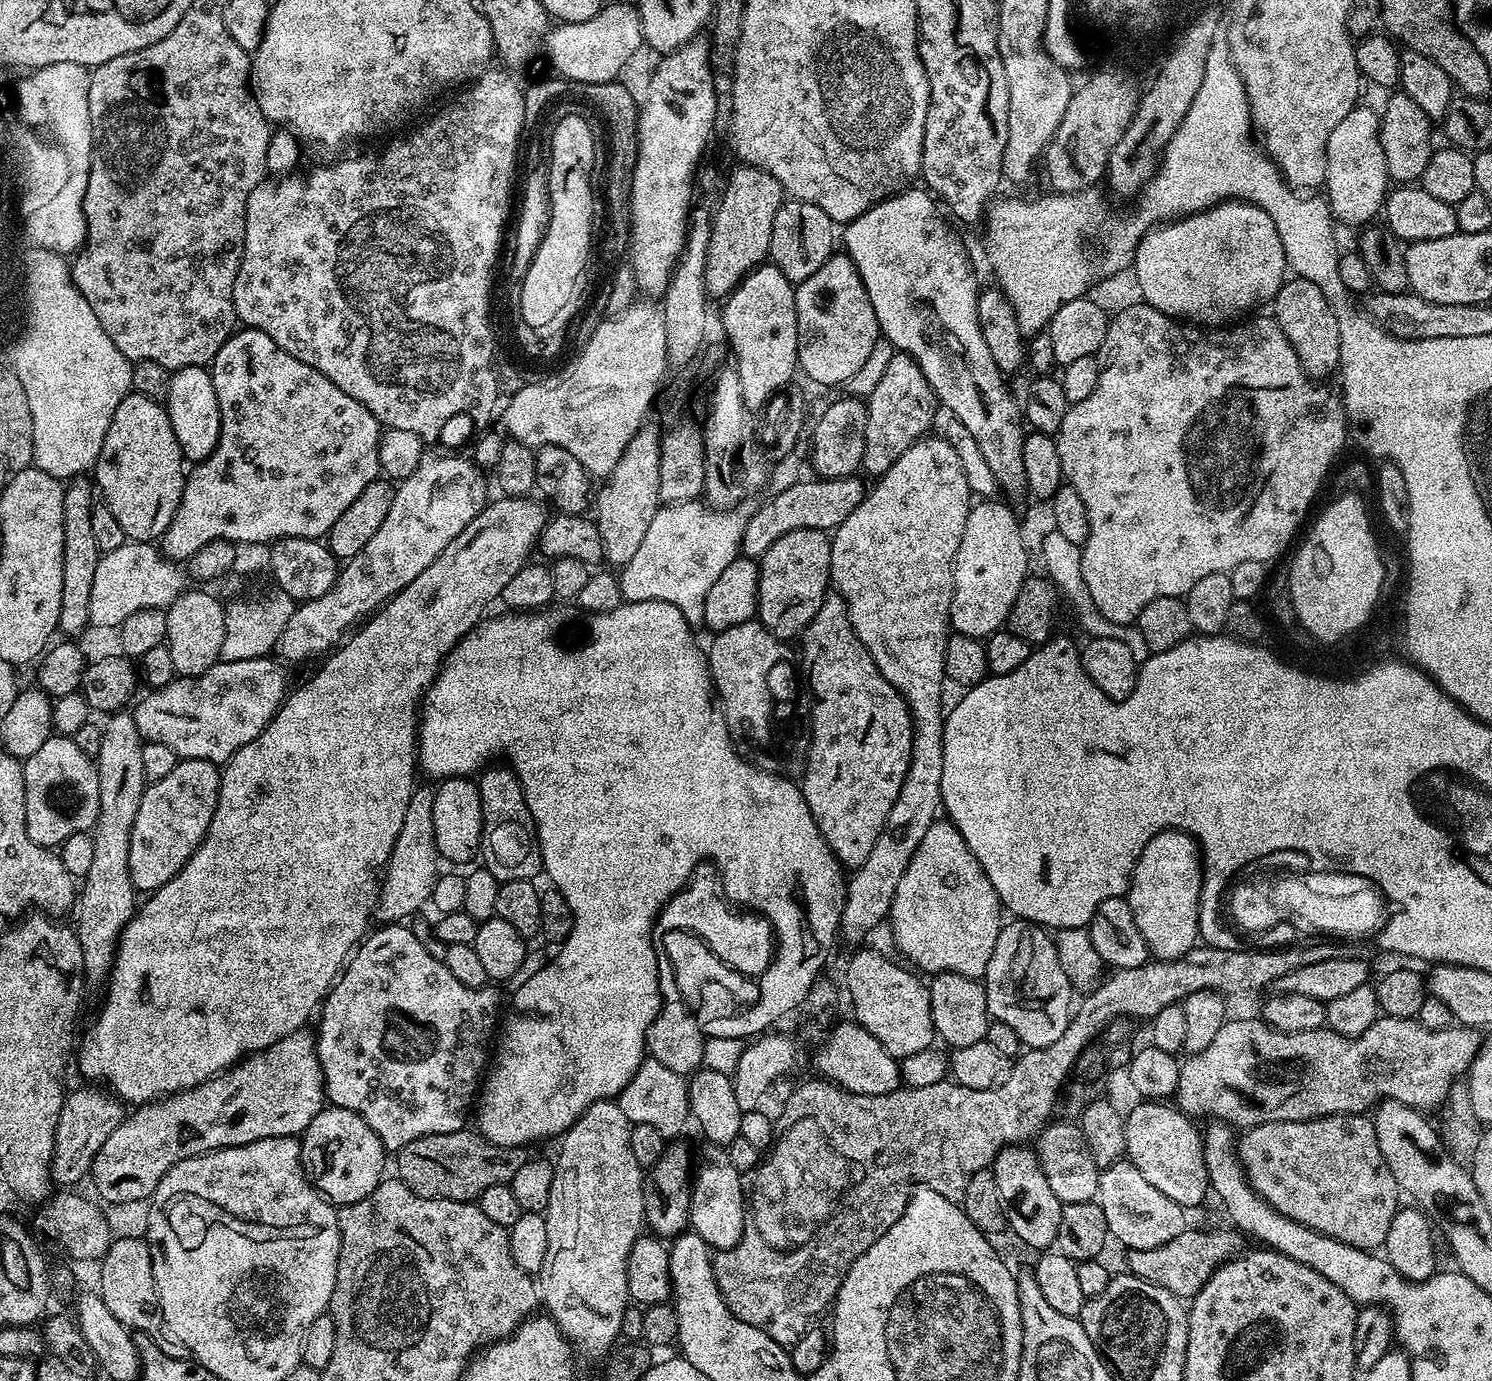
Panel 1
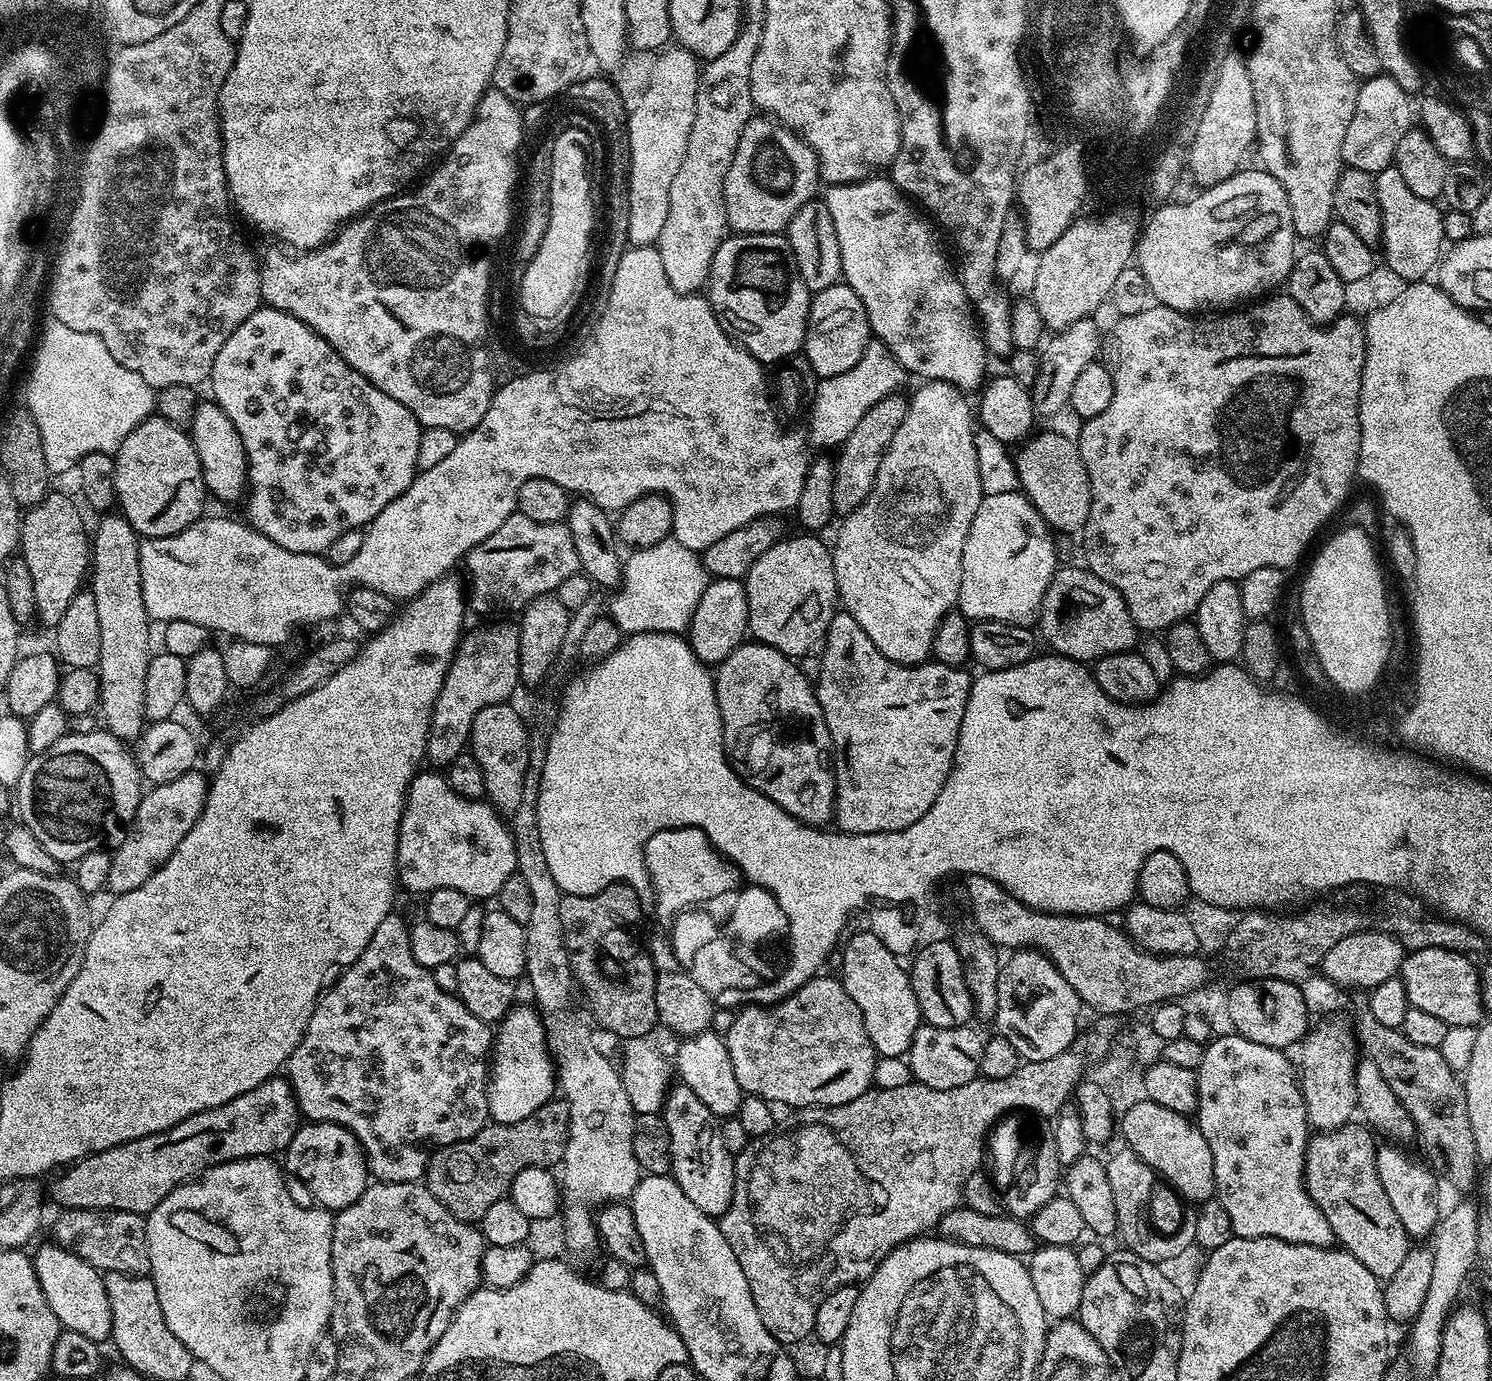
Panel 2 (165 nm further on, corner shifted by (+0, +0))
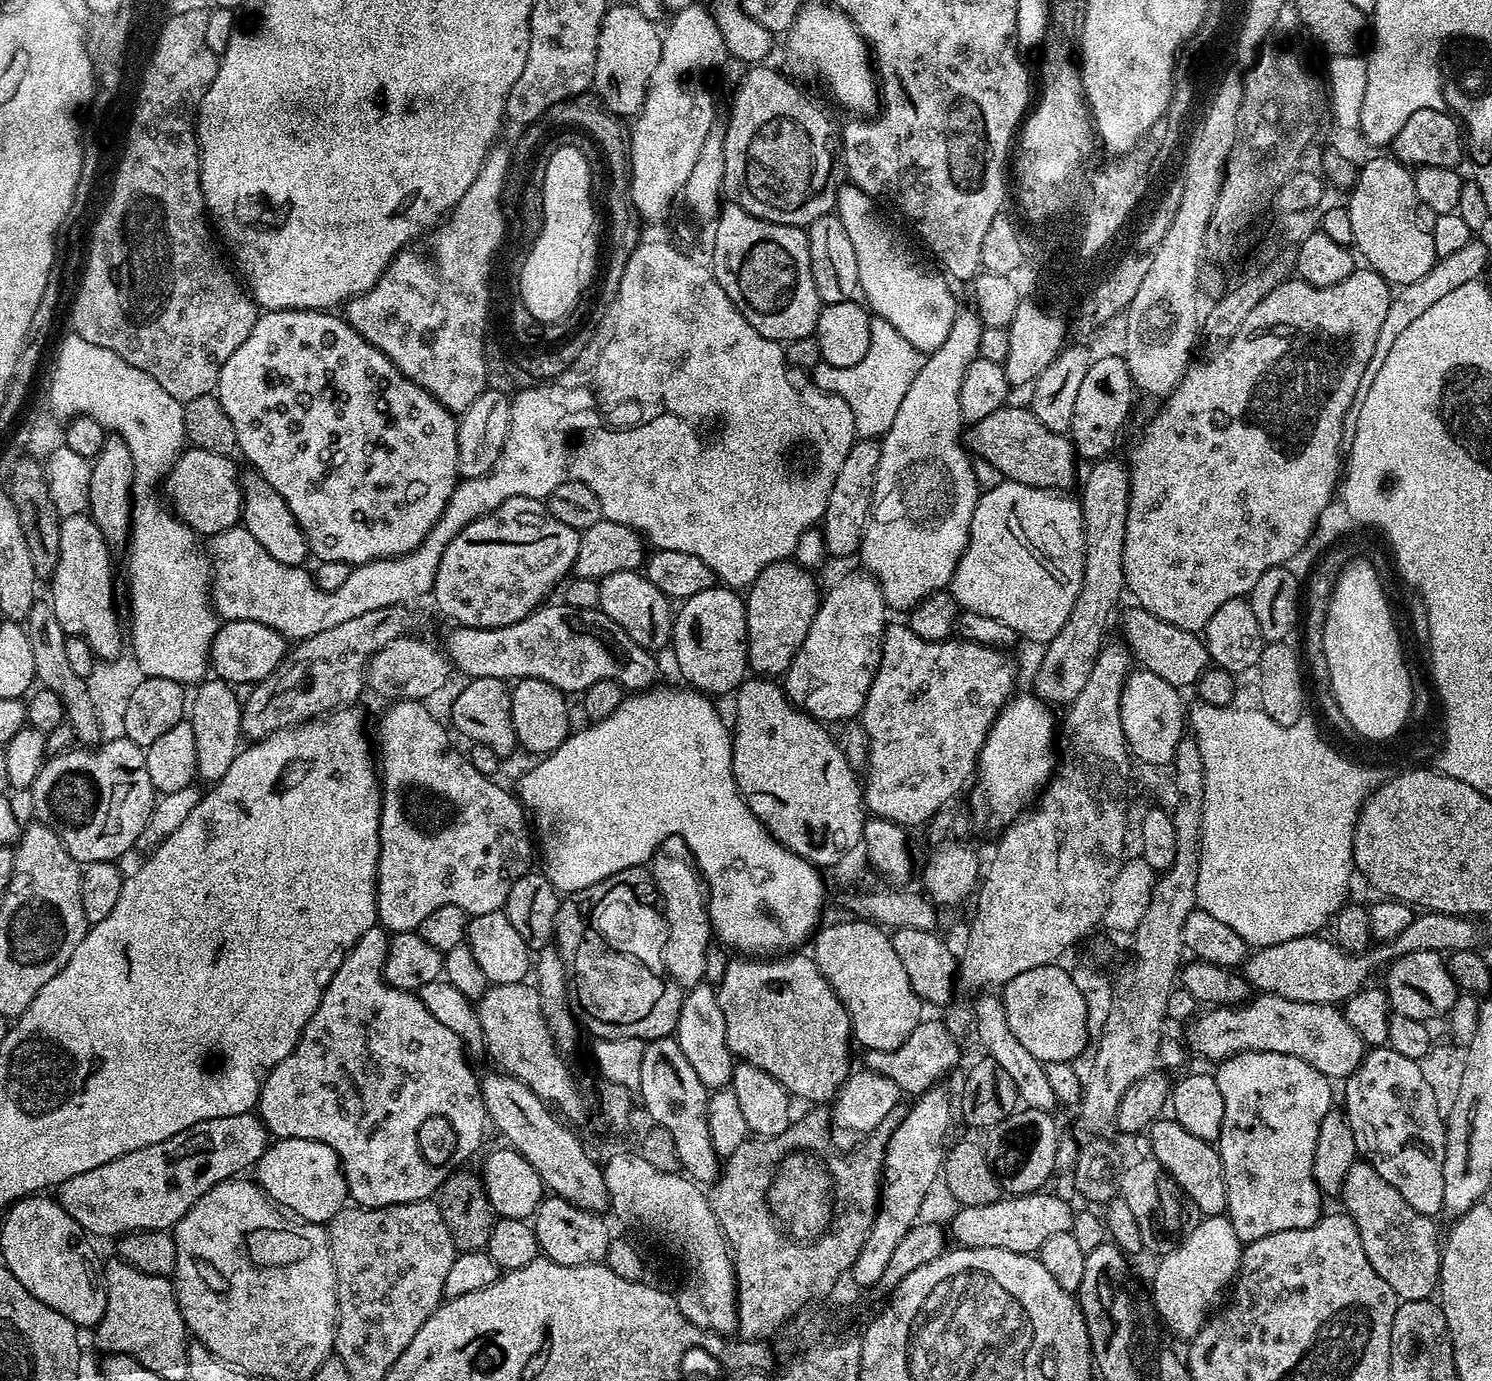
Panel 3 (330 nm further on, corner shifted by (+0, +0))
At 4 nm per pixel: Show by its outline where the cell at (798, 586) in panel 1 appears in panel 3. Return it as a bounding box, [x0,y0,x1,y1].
[746,559,822,678]

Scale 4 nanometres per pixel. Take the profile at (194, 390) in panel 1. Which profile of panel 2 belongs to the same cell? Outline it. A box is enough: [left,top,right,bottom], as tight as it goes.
[190,399,249,504]

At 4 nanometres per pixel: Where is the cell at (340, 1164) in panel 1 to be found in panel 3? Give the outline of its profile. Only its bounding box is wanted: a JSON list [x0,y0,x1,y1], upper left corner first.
[254,1138,349,1225]

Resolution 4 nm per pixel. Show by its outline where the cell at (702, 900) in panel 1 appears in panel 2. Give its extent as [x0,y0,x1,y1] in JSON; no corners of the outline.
[643,827,742,924]

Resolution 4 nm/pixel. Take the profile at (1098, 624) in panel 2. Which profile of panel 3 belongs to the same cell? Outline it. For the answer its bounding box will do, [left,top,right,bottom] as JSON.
[1124,606,1210,690]

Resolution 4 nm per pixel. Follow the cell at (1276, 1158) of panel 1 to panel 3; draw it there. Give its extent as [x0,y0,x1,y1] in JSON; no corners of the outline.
[1339,1162,1442,1301]

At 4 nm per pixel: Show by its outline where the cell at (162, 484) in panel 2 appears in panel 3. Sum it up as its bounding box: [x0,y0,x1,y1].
[162,446,244,538]

